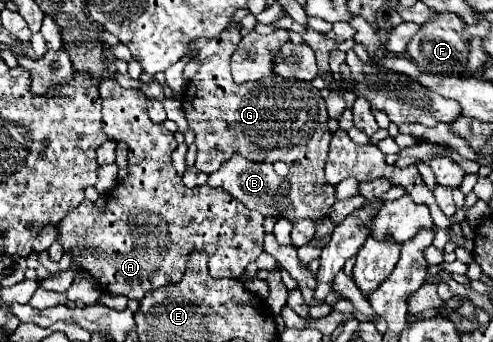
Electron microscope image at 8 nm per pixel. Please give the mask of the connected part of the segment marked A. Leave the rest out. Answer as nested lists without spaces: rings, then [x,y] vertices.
[[[102,81],[100,83],[100,97],[102,97],[102,131],[112,141],[124,141],[130,149],[128,155],[128,177],[122,179],[108,195],[108,209],[100,215],[94,203],[84,201],[78,209],[70,211],[66,219],[60,223],[60,243],[64,251],[72,251],[74,261],[80,269],[88,271],[106,293],[126,295],[128,299],[142,299],[152,289],[164,287],[166,283],[178,283],[186,271],[186,263],[194,251],[202,251],[208,255],[208,271],[218,277],[236,277],[240,279],[250,263],[262,253],[264,241],[264,217],[258,211],[244,207],[236,201],[230,193],[222,189],[214,189],[210,185],[188,189],[184,187],[182,179],[176,175],[170,155],[176,149],[174,135],[164,127],[150,121],[146,111],[146,95],[140,89],[124,89],[116,81]]]

